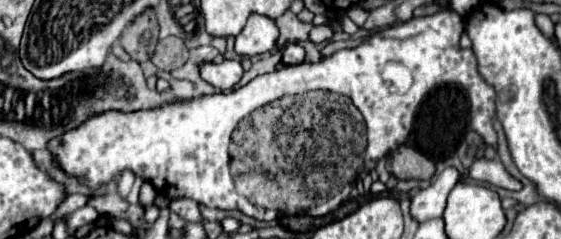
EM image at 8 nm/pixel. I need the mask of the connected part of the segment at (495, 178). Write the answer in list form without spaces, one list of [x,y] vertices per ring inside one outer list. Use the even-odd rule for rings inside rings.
[[[484,157],[480,159],[474,159],[474,163],[470,165],[470,177],[476,179],[476,181],[486,181],[490,185],[496,185],[496,187],[504,187],[504,189],[520,189],[520,181],[516,181],[512,175],[506,173],[504,165],[496,159],[496,161],[488,161]]]

